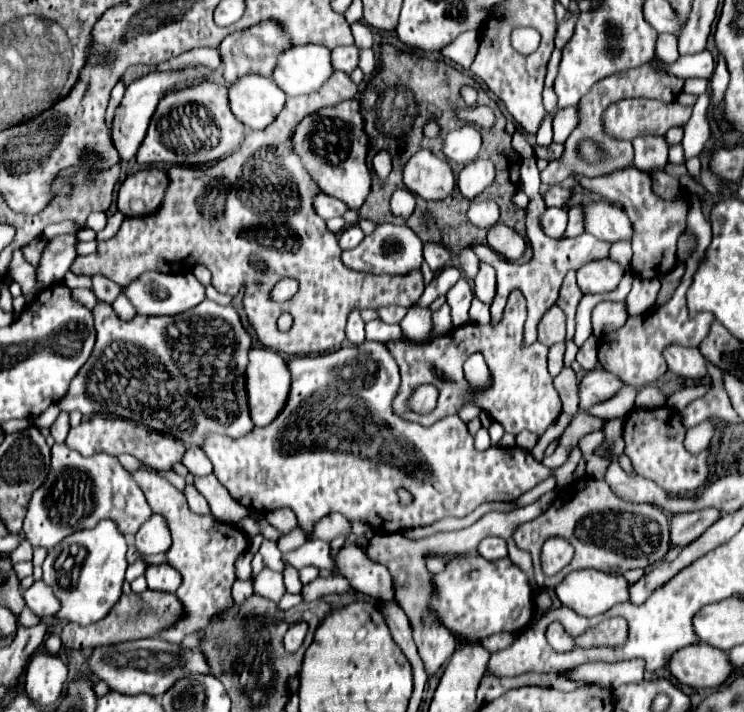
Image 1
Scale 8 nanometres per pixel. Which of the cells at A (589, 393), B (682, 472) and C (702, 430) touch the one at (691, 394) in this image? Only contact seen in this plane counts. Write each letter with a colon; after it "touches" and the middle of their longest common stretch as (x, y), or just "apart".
A: apart
B: touches (672, 408)
C: apart

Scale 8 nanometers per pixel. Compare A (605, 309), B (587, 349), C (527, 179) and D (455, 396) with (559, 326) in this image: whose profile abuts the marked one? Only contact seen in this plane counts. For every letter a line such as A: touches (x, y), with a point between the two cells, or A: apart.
A: apart
B: apart
C: touches (539, 322)
D: touches (543, 344)

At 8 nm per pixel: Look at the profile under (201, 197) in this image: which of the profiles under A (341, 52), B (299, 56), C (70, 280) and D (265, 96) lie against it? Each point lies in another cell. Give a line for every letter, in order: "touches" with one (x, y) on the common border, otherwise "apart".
A: touches (341, 71)
B: touches (314, 91)
C: touches (79, 274)
D: touches (272, 121)

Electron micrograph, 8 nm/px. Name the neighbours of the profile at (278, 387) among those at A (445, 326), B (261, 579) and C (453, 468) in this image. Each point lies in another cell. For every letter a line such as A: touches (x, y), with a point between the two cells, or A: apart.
A: apart
B: apart
C: touches (286, 397)

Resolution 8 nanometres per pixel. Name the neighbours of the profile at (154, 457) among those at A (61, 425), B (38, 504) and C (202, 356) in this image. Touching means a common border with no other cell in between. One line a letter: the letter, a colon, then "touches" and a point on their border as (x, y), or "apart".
A: touches (67, 434)
B: touches (89, 455)
C: touches (140, 423)

